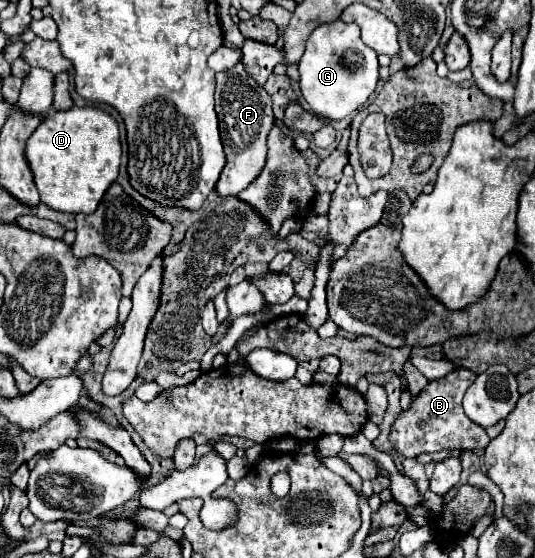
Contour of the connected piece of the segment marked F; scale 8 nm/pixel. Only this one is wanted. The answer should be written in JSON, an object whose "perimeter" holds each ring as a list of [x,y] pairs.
{"perimeter":[[[237,67],[217,73],[217,93],[215,93],[215,111],[219,117],[219,129],[223,147],[227,151],[227,165],[219,177],[217,191],[223,195],[237,195],[249,183],[257,179],[267,163],[267,135],[275,127],[273,103],[269,93],[253,79],[245,77]]]}

